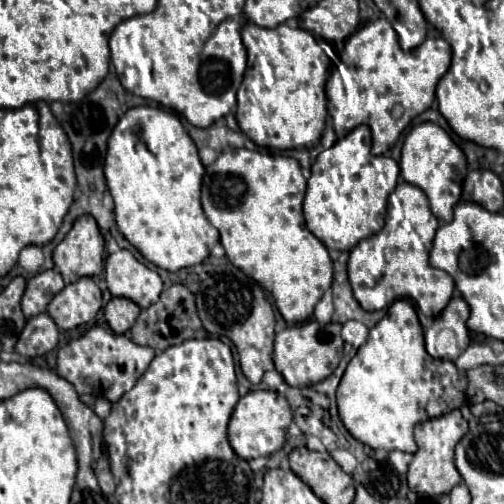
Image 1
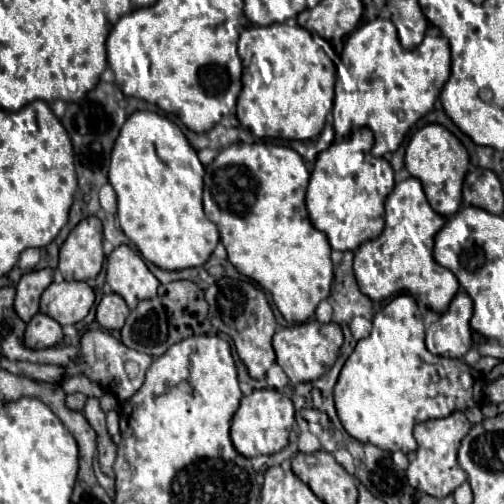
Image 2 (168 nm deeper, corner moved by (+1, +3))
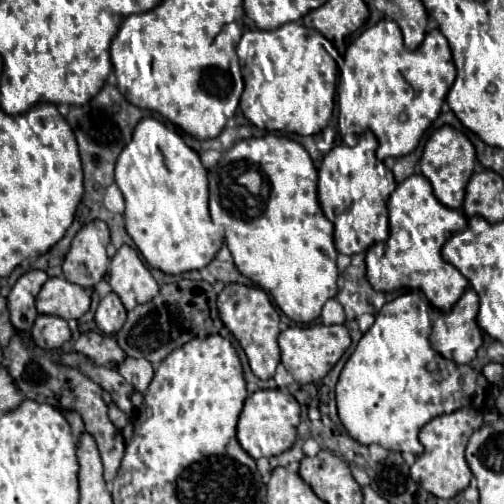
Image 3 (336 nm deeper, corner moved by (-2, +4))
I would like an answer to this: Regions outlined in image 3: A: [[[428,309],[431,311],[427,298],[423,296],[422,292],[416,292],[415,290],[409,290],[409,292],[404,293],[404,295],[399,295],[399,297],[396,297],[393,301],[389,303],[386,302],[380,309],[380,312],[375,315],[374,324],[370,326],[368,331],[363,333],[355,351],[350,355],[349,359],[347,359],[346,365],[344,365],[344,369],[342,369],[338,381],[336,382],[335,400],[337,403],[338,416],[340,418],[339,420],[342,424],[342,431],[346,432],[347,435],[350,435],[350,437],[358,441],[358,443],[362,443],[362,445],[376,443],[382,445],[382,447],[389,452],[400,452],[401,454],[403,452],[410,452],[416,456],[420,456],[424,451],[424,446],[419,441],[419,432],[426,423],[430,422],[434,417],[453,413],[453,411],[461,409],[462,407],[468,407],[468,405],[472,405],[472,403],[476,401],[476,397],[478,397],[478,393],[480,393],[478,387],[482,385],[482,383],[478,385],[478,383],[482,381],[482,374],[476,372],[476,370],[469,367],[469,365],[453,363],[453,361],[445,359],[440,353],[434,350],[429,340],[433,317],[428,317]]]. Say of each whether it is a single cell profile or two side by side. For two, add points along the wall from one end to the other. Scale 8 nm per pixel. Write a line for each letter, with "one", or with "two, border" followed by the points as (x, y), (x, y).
A: one

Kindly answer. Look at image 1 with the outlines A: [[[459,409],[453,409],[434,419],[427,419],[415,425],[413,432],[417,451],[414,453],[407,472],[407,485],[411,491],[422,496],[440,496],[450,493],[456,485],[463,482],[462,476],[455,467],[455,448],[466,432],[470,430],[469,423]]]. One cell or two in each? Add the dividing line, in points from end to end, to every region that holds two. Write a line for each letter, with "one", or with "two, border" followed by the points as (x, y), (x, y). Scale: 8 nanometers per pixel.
A: one

